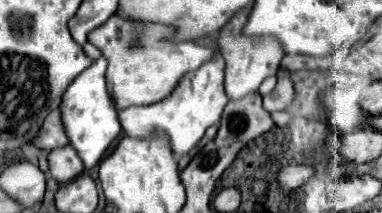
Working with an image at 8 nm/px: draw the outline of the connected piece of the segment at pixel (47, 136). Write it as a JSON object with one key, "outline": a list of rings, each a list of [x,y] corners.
{"outline":[[[52,111],[52,115],[48,115],[48,119],[44,119],[44,123],[40,127],[40,135],[36,135],[34,145],[44,151],[52,151],[52,149],[68,145],[68,137],[60,123],[60,111]]]}

